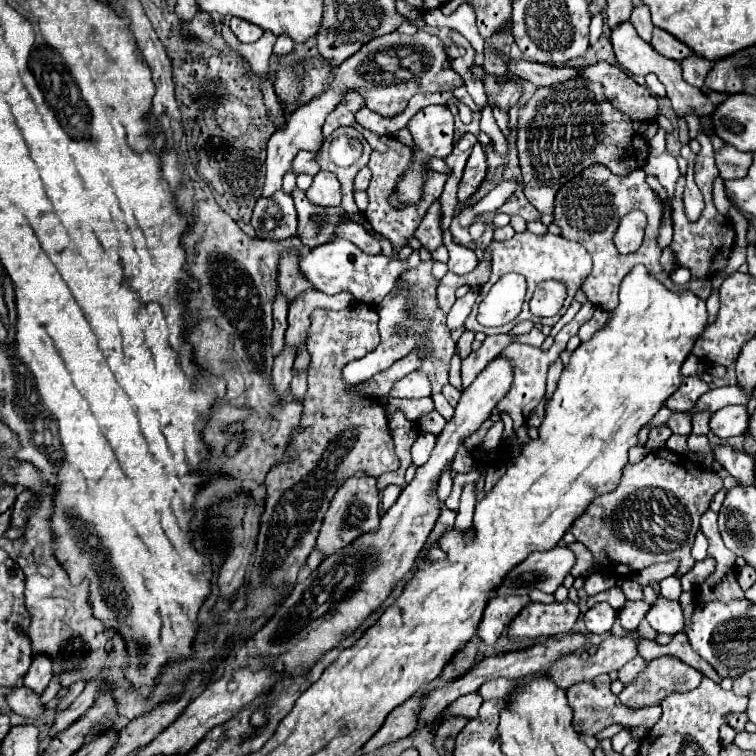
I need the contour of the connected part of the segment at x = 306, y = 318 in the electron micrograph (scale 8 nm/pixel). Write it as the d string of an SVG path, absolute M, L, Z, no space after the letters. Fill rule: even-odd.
M306 290L298 294L290 302L288 312L288 330L286 330L286 344L298 348L306 340L306 332L310 326L310 312L316 308L328 308L328 310L342 310L344 306L350 306L354 302L352 294L340 292L334 296L328 296L318 290Z

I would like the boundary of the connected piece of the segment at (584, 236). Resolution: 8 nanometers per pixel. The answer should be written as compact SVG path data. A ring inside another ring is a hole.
M592 166L592 168L584 170L574 180L574 188L562 188L560 194L556 196L554 220L562 228L562 236L564 238L580 242L592 254L594 268L592 268L592 274L590 274L588 282L584 282L584 294L600 310L612 312L618 306L620 282L638 264L644 264L648 268L648 272L658 282L662 282L668 290L676 293L691 290L698 298L702 298L704 302L708 300L710 288L712 288L712 284L710 284L712 280L710 278L708 278L708 284L706 284L706 280L700 282L700 280L692 278L686 286L676 286L676 284L672 284L670 276L666 272L662 272L660 246L656 242L658 226L660 226L660 220L662 220L662 202L658 200L658 196L648 186L644 170L636 170L636 172L632 172L632 174L624 176L624 178L612 176L612 172L606 166ZM630 210L642 210L648 216L648 226L646 226L646 234L644 234L644 242L642 242L640 250L634 252L634 254L622 256L622 254L618 254L612 238L614 238L614 232L618 228L620 218L624 214L628 214ZM706 286L708 286L708 292L706 292Z

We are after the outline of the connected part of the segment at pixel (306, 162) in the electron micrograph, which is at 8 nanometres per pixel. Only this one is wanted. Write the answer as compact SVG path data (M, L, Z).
M300 152L296 158L294 158L294 162L292 162L292 168L296 170L296 174L302 174L302 172L308 172L310 176L314 176L318 170L320 170L320 166L318 166L318 162L314 160L316 158L316 152Z

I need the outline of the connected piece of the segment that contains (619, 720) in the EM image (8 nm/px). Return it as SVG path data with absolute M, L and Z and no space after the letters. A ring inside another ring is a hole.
M602 674L600 678L592 678L588 682L582 682L582 684L576 684L572 688L566 690L566 698L568 698L568 704L572 706L572 712L574 712L574 718L572 718L572 726L578 734L598 734L602 732L606 726L610 724L622 724L622 726L644 726L644 728L652 728L662 710L660 706L650 706L650 708L644 708L644 710L636 710L636 714L632 714L632 710L628 710L620 700L618 696L612 694L610 690L610 678L606 674Z

